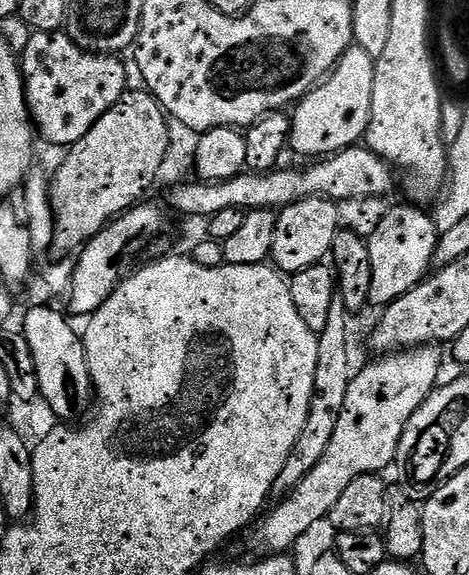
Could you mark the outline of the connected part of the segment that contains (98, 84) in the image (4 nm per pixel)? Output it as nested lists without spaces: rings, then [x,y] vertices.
[[[32,30],[29,45],[21,53],[23,69],[23,88],[27,90],[27,108],[31,111],[31,122],[35,125],[38,138],[55,147],[71,148],[81,141],[89,129],[106,111],[113,109],[117,101],[129,90],[127,67],[118,54],[97,55],[94,51],[81,49],[72,41],[66,30],[36,31]]]

